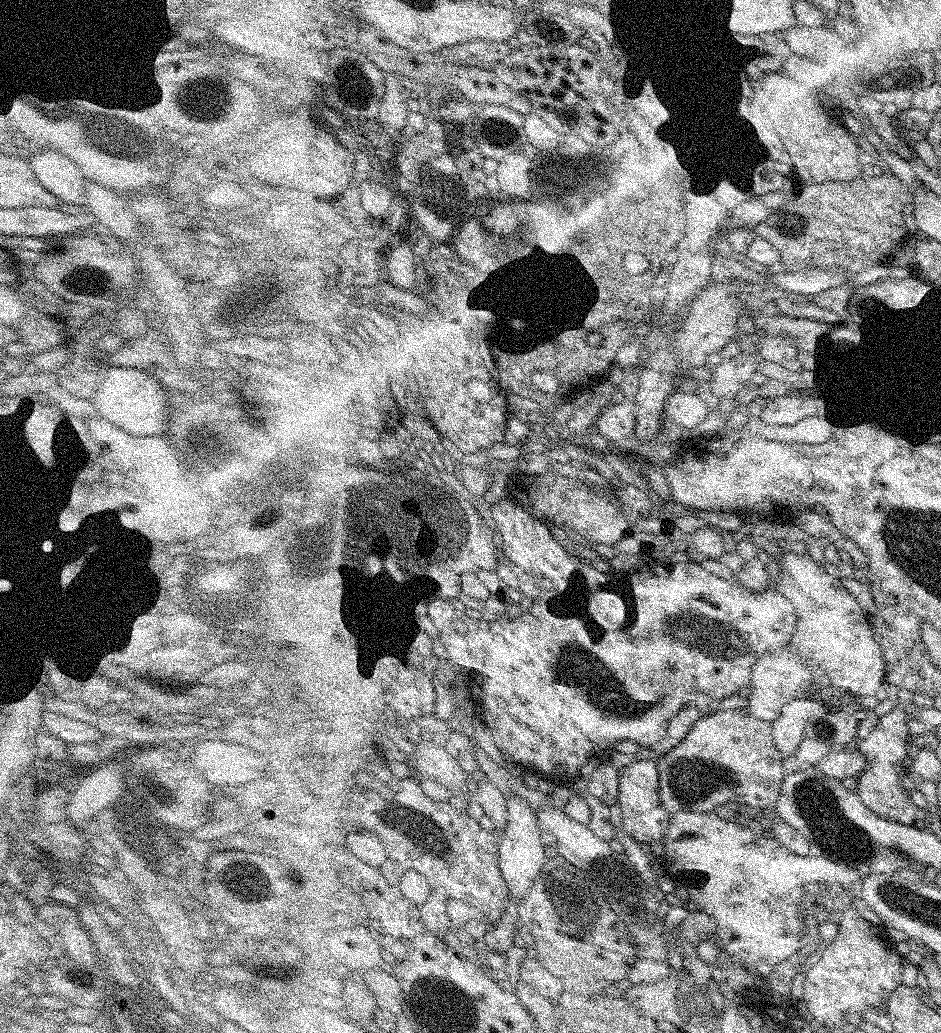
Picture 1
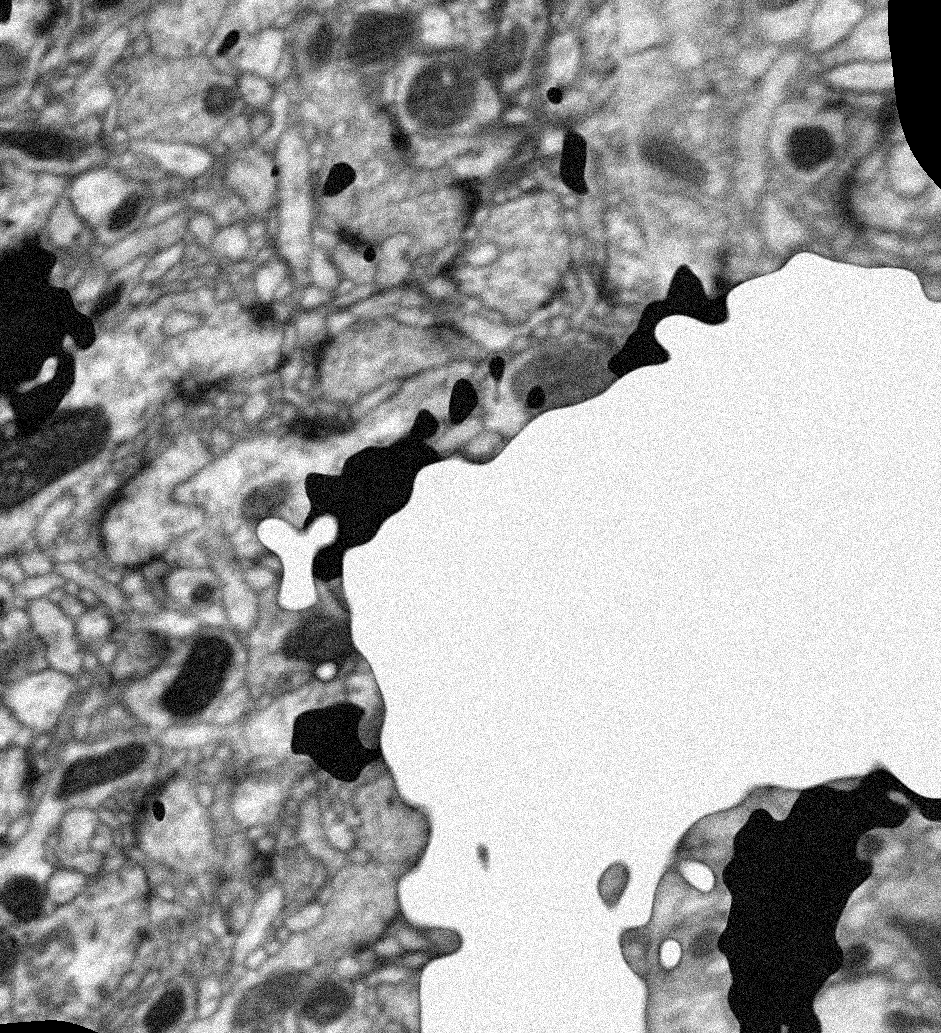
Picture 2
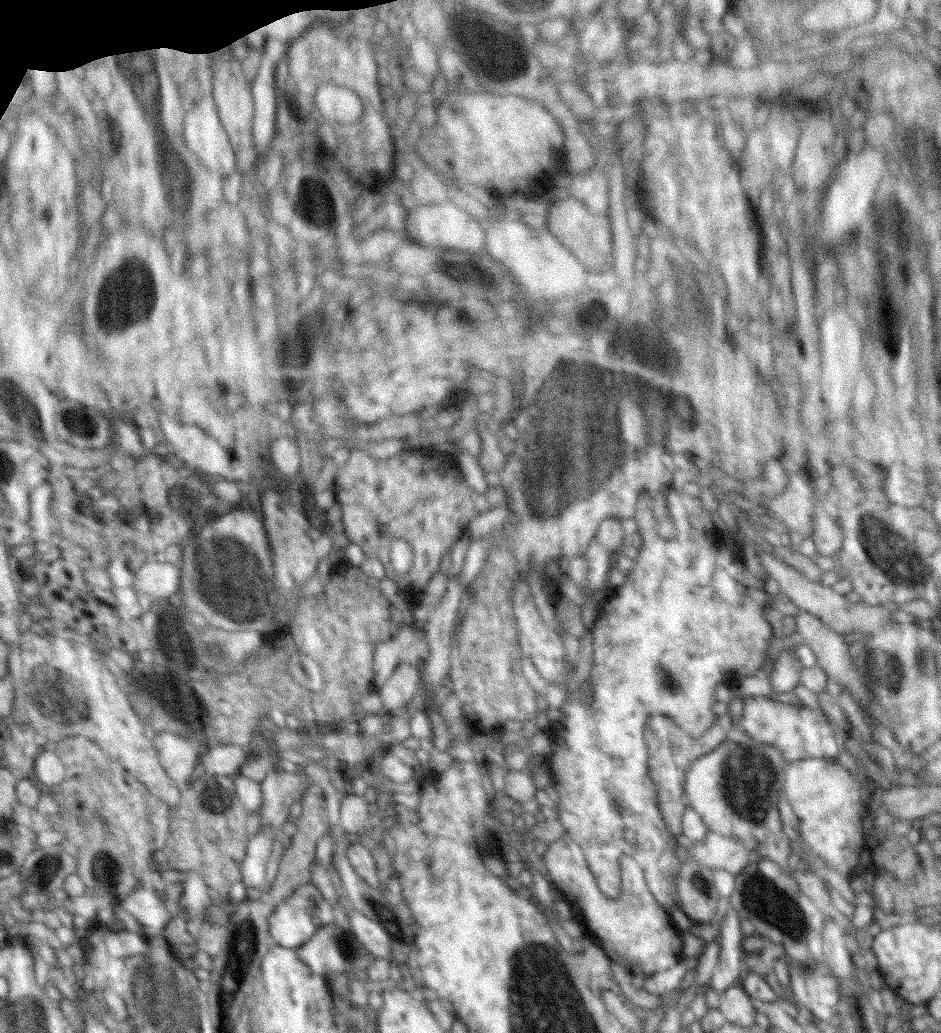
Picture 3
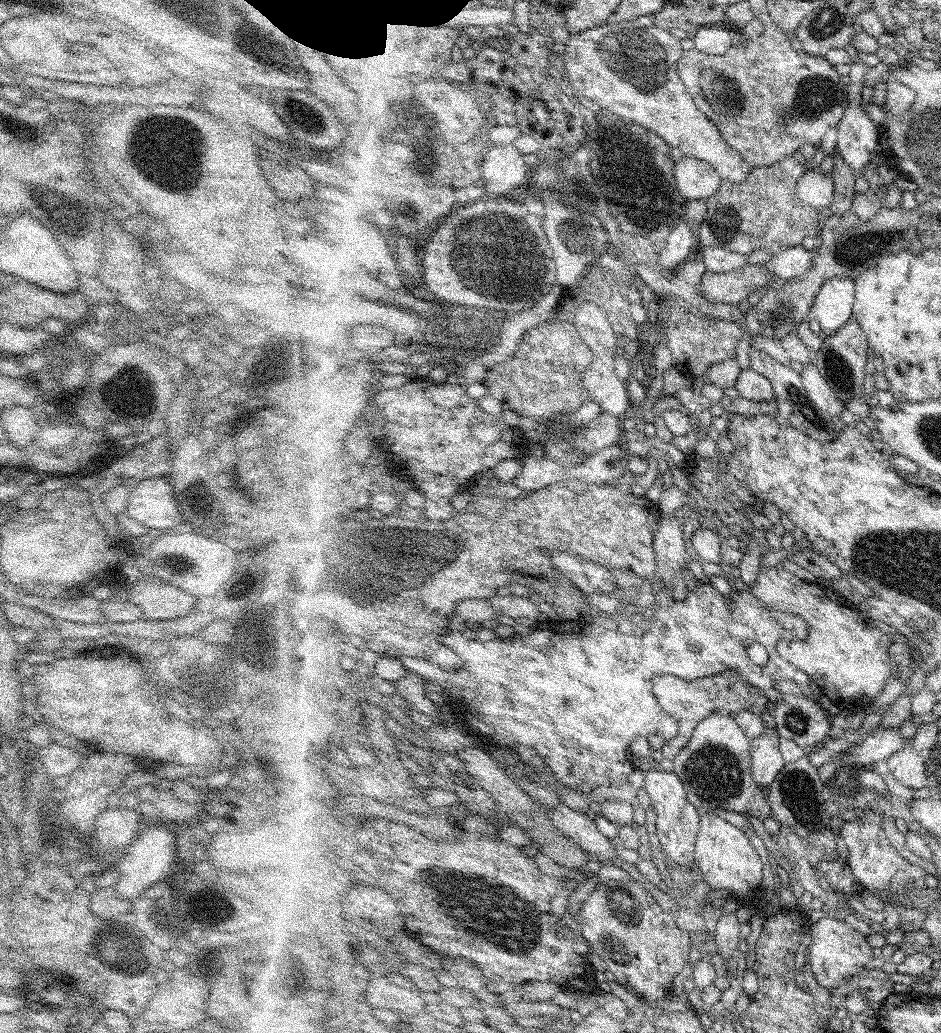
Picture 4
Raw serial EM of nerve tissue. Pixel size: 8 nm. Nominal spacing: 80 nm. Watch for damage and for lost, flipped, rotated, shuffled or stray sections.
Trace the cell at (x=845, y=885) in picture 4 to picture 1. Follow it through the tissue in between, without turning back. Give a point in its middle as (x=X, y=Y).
(x=757, y=890)

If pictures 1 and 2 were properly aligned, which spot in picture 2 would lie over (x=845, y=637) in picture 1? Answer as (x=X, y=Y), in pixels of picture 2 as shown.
(x=144, y=513)

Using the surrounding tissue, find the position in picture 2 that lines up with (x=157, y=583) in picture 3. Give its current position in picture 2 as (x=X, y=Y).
(x=428, y=20)

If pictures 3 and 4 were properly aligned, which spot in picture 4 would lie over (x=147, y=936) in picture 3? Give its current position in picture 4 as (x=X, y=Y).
(x=885, y=132)

